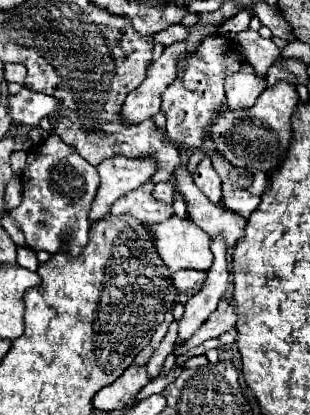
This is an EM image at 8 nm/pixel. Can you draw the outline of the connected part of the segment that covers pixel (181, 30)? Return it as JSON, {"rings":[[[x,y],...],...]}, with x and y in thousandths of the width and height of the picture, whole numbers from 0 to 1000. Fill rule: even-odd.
{"rings":[[[558,58],[539,72],[519,72],[513,82],[494,82],[494,106],[526,106],[526,111],[552,111],[577,96],[597,96],[610,87],[610,67],[590,58]]]}

